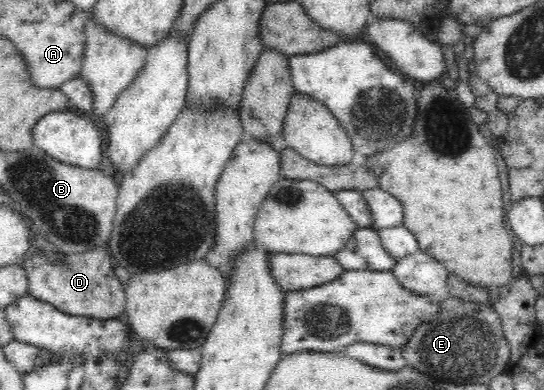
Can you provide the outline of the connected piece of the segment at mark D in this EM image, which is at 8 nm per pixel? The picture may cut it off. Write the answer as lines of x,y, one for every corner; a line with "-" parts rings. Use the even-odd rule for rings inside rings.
103,246
86,248
84,252
78,254
64,255
63,261
57,265
50,263
46,255
33,255
23,264
23,269
28,279
27,294
38,301
51,304
60,312
72,316
91,316
100,320
118,318
125,312
125,289
116,279
113,258

